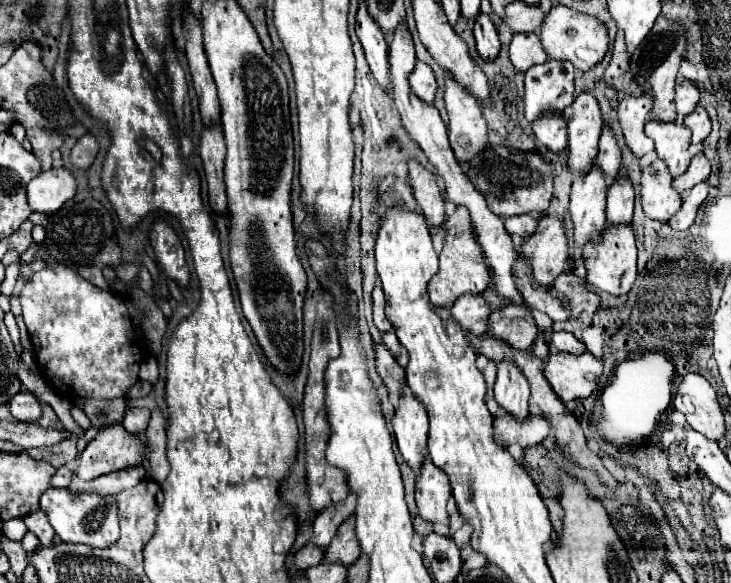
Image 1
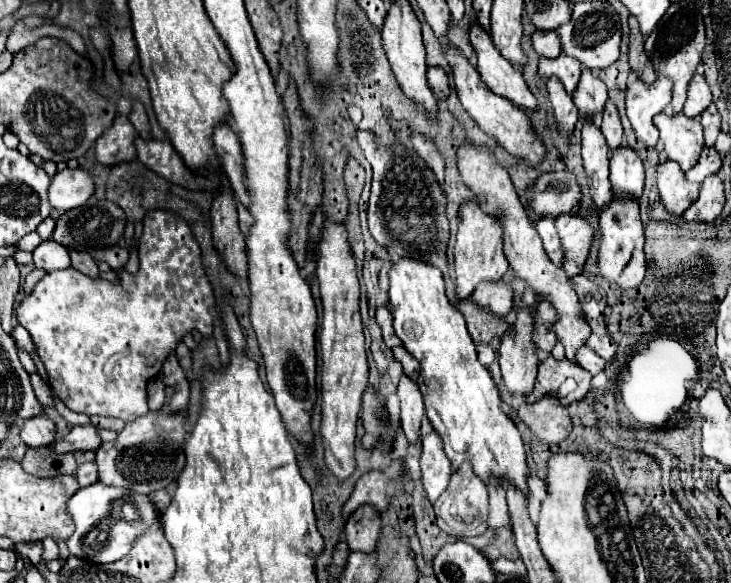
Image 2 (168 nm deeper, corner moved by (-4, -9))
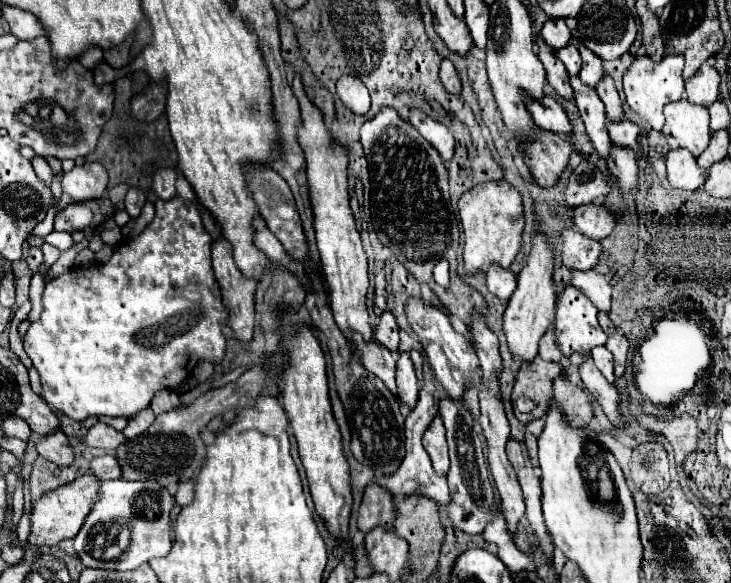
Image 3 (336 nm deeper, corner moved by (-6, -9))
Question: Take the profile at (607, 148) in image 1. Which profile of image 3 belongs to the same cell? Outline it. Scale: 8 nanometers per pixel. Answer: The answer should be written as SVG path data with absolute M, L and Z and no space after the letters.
M604 76L600 82L598 82L598 96L602 98L604 106L606 106L606 116L608 120L620 120L624 116L622 112L622 100L614 88L614 80L610 76Z

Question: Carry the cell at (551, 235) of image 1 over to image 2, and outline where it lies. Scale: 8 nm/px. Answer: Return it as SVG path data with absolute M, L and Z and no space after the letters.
M562 214L556 216L556 230L562 242L564 258L562 258L562 270L566 272L568 278L576 276L582 272L584 262L590 252L592 244L592 230L586 220L582 220L576 214Z

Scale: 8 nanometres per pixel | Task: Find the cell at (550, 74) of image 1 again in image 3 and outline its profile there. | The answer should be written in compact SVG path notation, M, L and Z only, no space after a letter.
M568 44L568 46L560 48L560 50L556 52L556 56L564 62L564 66L566 66L566 70L568 70L570 76L576 76L576 74L580 72L582 60L580 60L580 54L578 54L576 44Z

